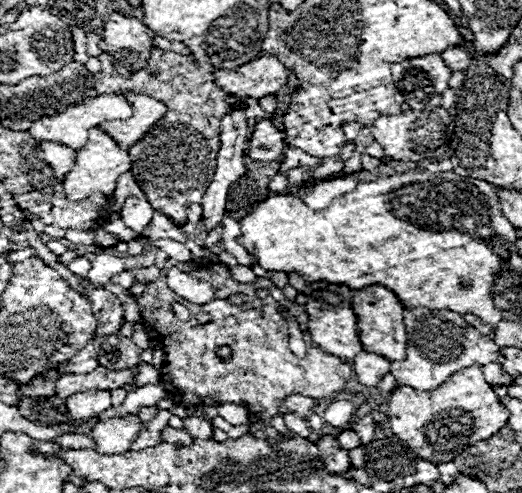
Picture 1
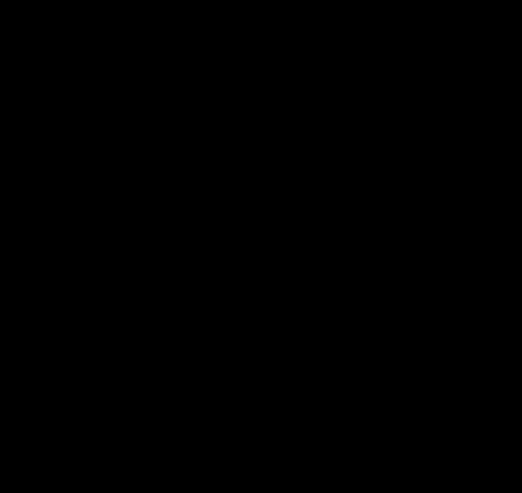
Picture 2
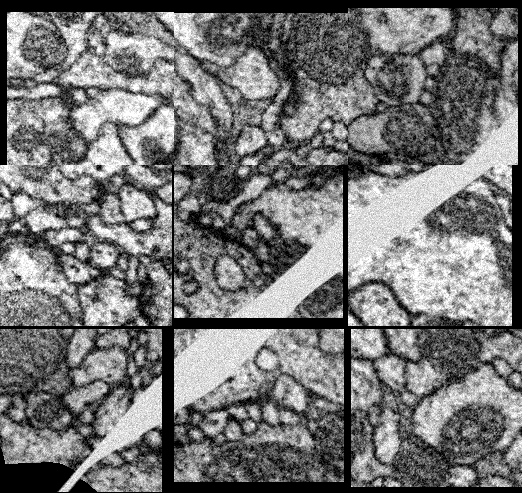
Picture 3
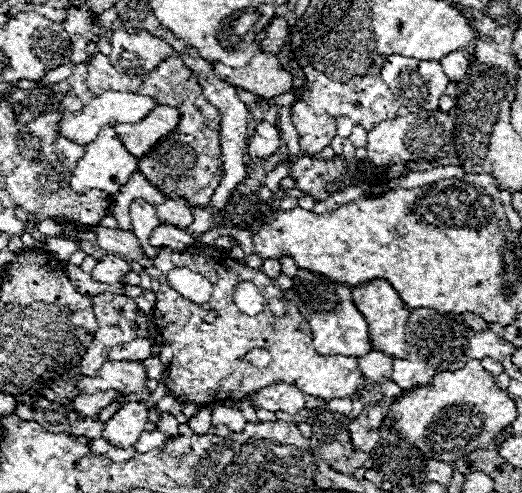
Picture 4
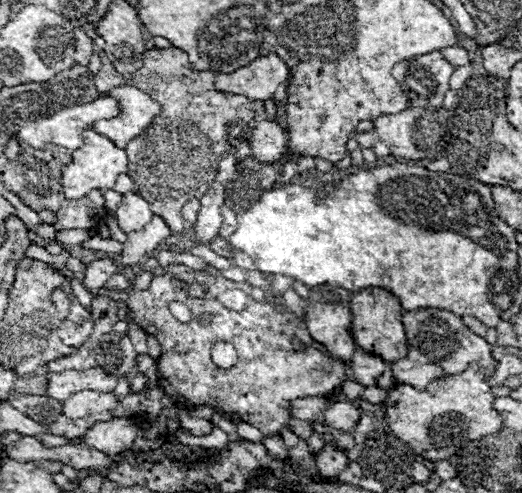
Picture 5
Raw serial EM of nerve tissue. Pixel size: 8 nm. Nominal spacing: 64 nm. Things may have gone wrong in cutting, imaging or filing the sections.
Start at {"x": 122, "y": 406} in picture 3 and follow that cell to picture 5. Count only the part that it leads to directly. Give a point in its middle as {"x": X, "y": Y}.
{"x": 114, "y": 437}

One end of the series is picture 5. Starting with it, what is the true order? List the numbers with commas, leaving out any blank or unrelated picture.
5, 1, 4, 3

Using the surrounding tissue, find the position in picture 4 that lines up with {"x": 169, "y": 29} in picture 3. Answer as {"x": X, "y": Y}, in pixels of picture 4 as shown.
{"x": 176, "y": 32}

